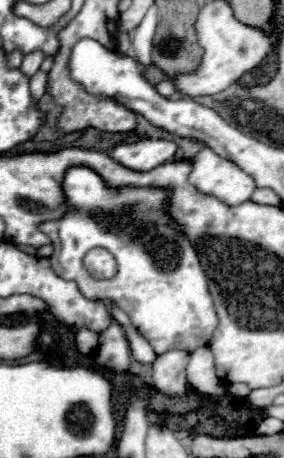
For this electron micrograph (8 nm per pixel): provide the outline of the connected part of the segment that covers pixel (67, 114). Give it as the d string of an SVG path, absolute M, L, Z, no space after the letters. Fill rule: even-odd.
M62 54L56 56L54 66L48 72L46 92L62 108L62 114L56 120L56 130L60 130L60 132L76 132L76 130L86 130L86 128L98 128L104 132L128 132L128 130L136 128L136 114L132 110L128 110L108 98L102 98L102 100L94 98L78 82L74 82L66 68L66 56L62 56Z

